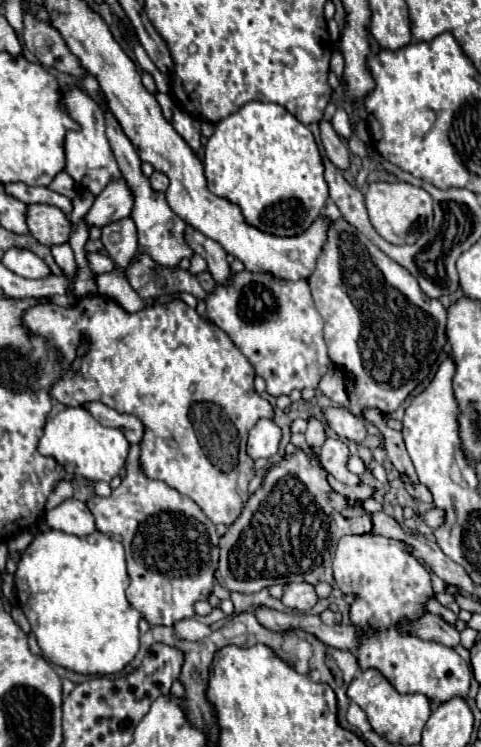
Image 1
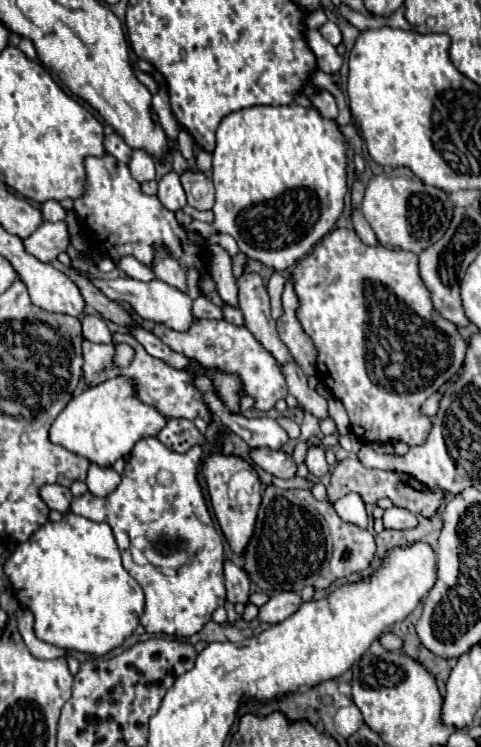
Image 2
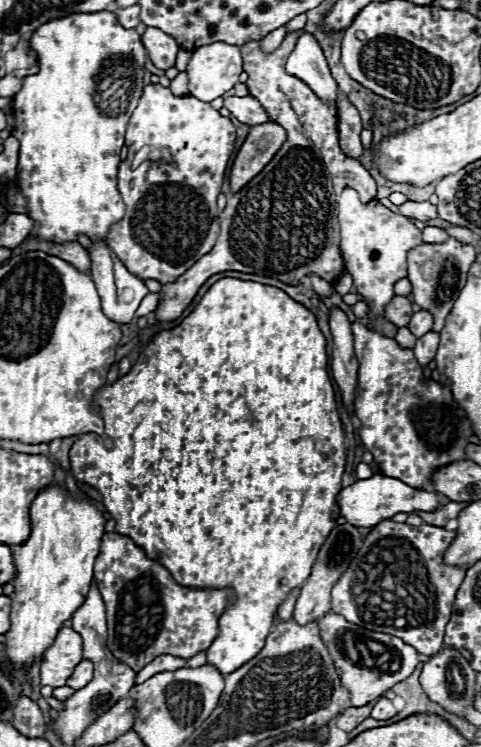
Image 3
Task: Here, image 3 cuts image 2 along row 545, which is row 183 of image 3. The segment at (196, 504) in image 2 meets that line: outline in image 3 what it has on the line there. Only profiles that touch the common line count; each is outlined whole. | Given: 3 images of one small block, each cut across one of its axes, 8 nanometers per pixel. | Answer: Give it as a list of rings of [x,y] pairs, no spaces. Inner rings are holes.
[[[148,84],[128,120],[126,138],[128,158],[118,166],[118,190],[126,204],[126,214],[112,230],[108,230],[106,244],[138,278],[170,284],[198,258],[208,254],[218,238],[216,198],[224,182],[228,160],[234,152],[236,128],[230,118],[220,116],[208,102],[200,102],[192,96],[178,98],[160,84]],[[144,144],[168,148],[174,164],[150,162],[144,176],[144,190],[132,192],[134,188],[130,182],[134,180],[134,172],[130,162]]]

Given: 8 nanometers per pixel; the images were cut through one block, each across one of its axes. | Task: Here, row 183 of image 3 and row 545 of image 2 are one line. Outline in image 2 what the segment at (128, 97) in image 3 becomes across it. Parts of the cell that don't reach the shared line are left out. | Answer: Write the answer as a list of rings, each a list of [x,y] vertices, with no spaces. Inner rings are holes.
[[[66,512],[60,522],[48,520],[24,544],[18,544],[6,560],[4,572],[18,602],[34,614],[36,638],[64,650],[104,656],[118,648],[124,638],[134,632],[144,610],[144,592],[140,584],[124,570],[112,528],[104,522],[90,522],[74,512]]]

